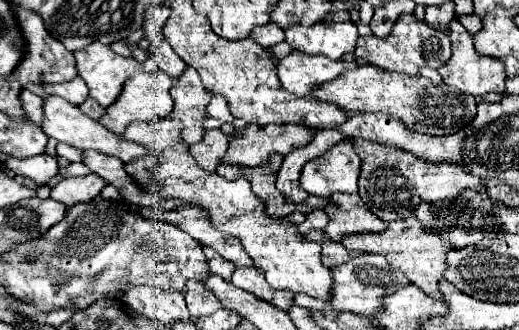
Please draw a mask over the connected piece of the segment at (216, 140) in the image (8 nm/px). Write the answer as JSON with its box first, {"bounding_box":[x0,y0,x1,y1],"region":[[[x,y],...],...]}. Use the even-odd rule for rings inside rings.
{"bounding_box":[191,130,227,172],"region":[[[209,130],[199,144],[191,146],[191,156],[203,170],[215,172],[221,164],[221,156],[225,156],[225,148],[227,136],[221,130]]]}

